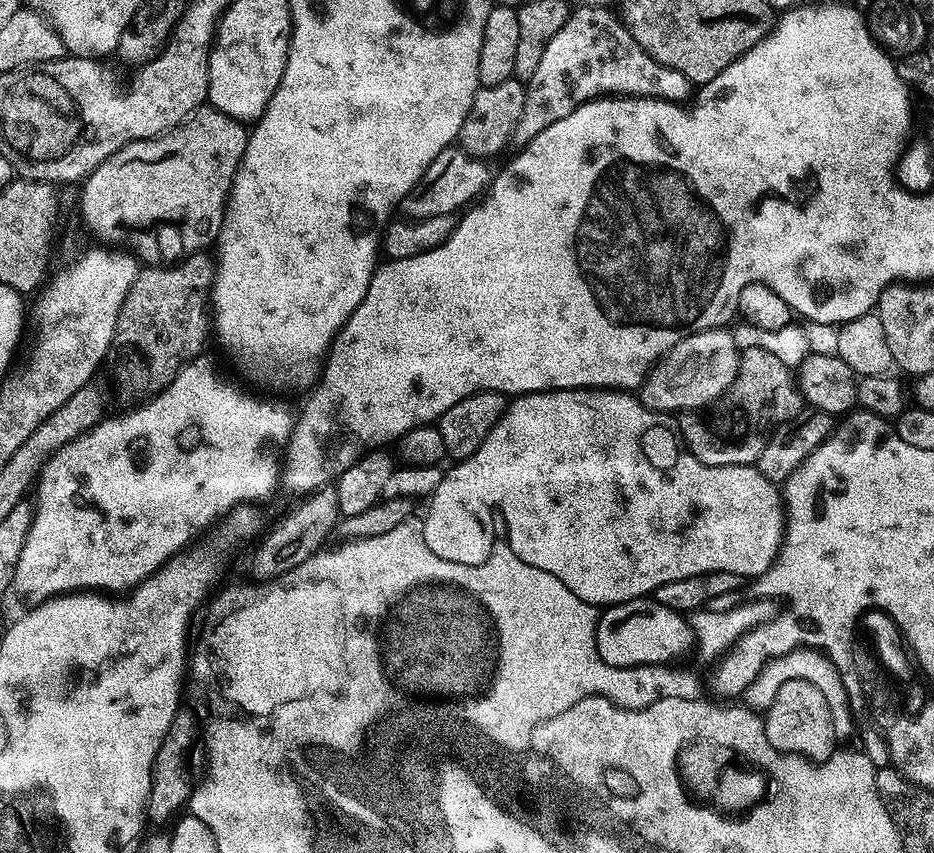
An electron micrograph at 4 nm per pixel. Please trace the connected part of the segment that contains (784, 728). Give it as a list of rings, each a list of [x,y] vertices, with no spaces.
[[[802,679],[782,682],[774,696],[774,702],[765,709],[763,721],[767,741],[780,752],[801,755],[813,763],[820,763],[828,760],[837,749],[838,737],[830,708],[822,690],[812,682]]]

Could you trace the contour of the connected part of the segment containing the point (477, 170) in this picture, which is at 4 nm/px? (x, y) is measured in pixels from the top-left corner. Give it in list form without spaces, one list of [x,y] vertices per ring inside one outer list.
[[[459,146],[442,150],[442,154],[438,154],[438,158],[430,162],[426,174],[422,174],[422,178],[412,187],[410,194],[406,194],[402,205],[402,212],[408,215],[405,217],[425,220],[435,216],[450,216],[471,205],[490,184],[490,171],[488,172],[484,164],[487,163],[483,159],[471,156]]]

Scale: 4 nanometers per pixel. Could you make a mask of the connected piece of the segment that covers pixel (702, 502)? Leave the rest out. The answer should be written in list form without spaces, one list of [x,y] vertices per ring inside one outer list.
[[[561,388],[554,392],[529,392],[526,396],[515,397],[515,399],[505,407],[504,413],[501,414],[498,423],[490,430],[490,434],[486,434],[486,438],[478,446],[478,450],[474,454],[470,454],[464,460],[453,463],[451,466],[453,468],[450,470],[447,469],[447,471],[444,472],[442,482],[438,482],[438,486],[432,491],[432,495],[427,501],[427,504],[429,503],[428,513],[422,516],[426,546],[430,546],[430,550],[434,550],[434,554],[438,554],[438,558],[446,558],[446,562],[458,562],[466,566],[478,566],[482,562],[486,562],[486,558],[492,553],[492,546],[494,543],[491,516],[495,506],[499,511],[504,513],[505,520],[510,529],[510,543],[512,549],[514,550],[514,554],[518,554],[518,558],[522,558],[522,562],[530,562],[530,566],[538,566],[538,570],[546,570],[546,574],[554,574],[554,578],[558,578],[558,582],[562,582],[562,586],[566,586],[566,590],[578,594],[578,598],[582,598],[586,603],[597,606],[630,602],[639,596],[648,596],[649,594],[655,593],[656,588],[662,586],[666,582],[674,582],[678,578],[690,578],[698,574],[706,574],[707,572],[729,572],[730,574],[738,574],[742,578],[761,576],[766,569],[769,568],[773,560],[776,559],[776,554],[782,543],[782,537],[786,527],[786,509],[782,503],[781,489],[777,487],[777,485],[771,484],[755,466],[750,464],[727,464],[726,466],[710,466],[709,464],[703,464],[698,458],[694,458],[692,452],[688,451],[671,415],[656,412],[654,409],[648,409],[639,398],[624,390]]]

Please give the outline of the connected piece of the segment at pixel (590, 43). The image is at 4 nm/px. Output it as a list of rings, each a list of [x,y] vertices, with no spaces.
[[[572,8],[566,22],[542,50],[538,70],[526,81],[524,109],[514,137],[517,145],[529,144],[546,126],[566,118],[578,106],[601,98],[647,98],[684,102],[694,86],[678,70],[660,64],[630,34],[615,11],[606,8]]]

